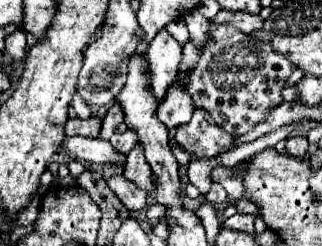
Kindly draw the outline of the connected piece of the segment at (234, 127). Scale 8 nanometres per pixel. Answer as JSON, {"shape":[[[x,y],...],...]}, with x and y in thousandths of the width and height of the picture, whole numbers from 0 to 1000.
{"shape":[[[649,102],[649,167],[624,199],[624,232],[599,280],[581,280],[568,346],[599,394],[606,443],[655,459],[661,492],[705,541],[742,557],[823,492],[823,459],[848,427],[873,427],[873,362],[904,313],[916,264],[898,232],[848,215],[842,175],[798,167],[717,102]]]}

